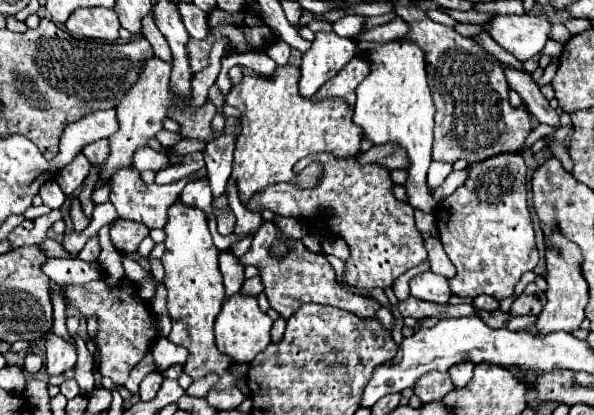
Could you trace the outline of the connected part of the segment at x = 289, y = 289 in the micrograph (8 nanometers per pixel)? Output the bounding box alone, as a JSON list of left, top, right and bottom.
[240,221,382,321]

